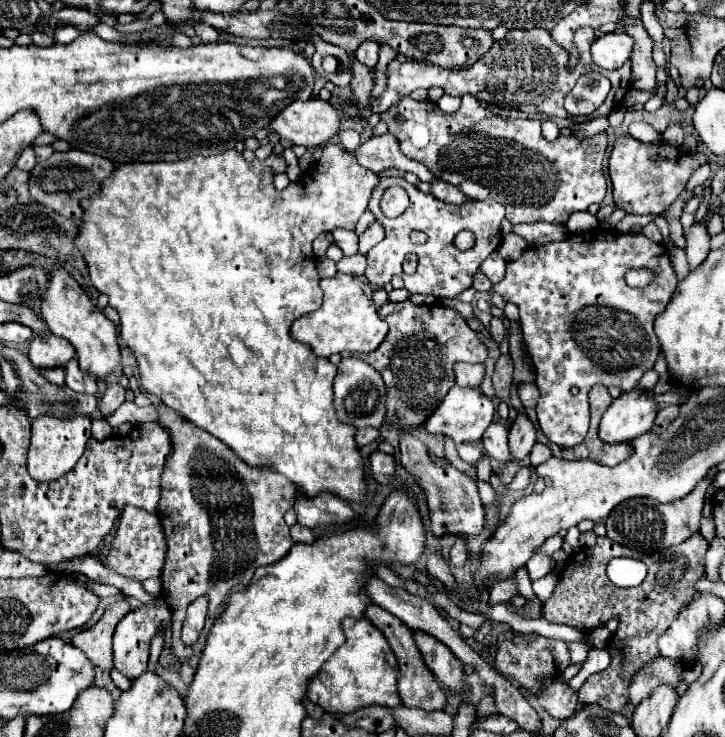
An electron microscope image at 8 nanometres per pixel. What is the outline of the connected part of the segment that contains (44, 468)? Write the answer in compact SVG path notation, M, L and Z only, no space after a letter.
M42 416L32 420L32 442L28 448L30 476L38 482L50 482L68 474L76 466L86 448L86 442L90 438L90 426L92 426L90 416L74 416L66 420L54 416Z

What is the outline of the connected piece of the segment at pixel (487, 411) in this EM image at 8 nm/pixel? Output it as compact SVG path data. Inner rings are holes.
M454 386L446 398L442 400L442 404L434 410L434 414L426 420L424 428L430 432L430 434L444 434L448 438L452 438L456 444L462 444L462 442L478 442L484 434L484 430L492 424L492 418L494 418L494 404L492 400L482 394L480 388L460 388L460 386Z

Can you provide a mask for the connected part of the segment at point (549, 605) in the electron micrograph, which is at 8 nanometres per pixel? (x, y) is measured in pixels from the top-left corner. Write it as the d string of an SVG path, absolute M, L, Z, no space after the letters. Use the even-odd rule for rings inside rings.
M696 532L680 546L672 546L660 554L640 554L624 548L610 538L598 538L592 548L580 548L574 552L558 576L558 584L552 596L544 602L544 618L554 624L574 626L580 632L590 632L604 626L610 618L618 618L618 630L608 642L612 664L602 678L588 678L578 690L578 698L584 704L600 704L606 710L618 712L628 702L628 684L644 664L656 658L658 638L676 620L678 612L688 606L696 594L694 582L704 576L704 556L708 550L706 538ZM616 556L634 556L648 566L648 578L638 588L618 588L606 576L606 566Z

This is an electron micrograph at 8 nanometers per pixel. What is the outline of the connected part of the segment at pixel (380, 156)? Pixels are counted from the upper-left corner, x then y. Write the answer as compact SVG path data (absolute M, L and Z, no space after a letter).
M392 134L376 136L376 138L370 138L368 142L364 142L356 150L356 160L360 162L360 166L364 166L376 174L394 166L398 170L406 170L406 172L416 174L422 182L434 180L434 176L424 168L422 163L414 162L414 160L406 158L404 154L400 154L398 142Z

